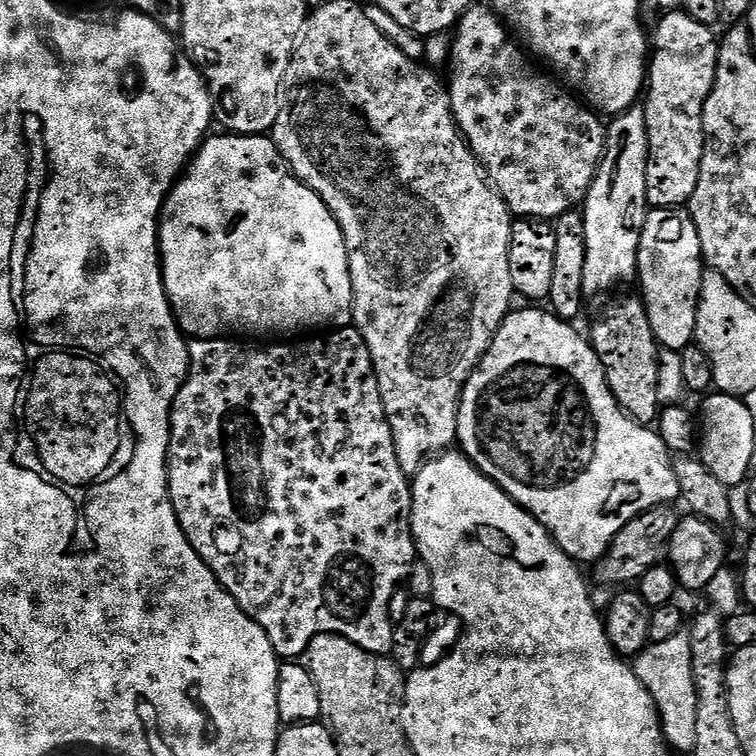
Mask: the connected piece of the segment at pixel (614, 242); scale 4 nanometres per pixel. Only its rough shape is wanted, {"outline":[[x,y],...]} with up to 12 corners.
{"outline":[[637,106],[607,125],[582,205],[585,297],[637,279],[650,211]]}

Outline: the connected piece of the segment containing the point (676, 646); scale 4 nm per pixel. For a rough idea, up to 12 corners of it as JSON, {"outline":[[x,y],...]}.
{"outline":[[687,631],[649,643],[634,671],[669,749],[692,749],[698,713]]}

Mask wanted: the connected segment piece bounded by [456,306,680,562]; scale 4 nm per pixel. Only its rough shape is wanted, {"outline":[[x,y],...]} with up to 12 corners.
{"outline":[[509,311],[456,444],[577,561],[680,495],[551,311]]}

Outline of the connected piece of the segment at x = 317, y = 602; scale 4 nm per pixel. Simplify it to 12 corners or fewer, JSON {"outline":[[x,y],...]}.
{"outline":[[354,326],[188,340],[168,493],[270,638],[392,650],[412,486]]}

